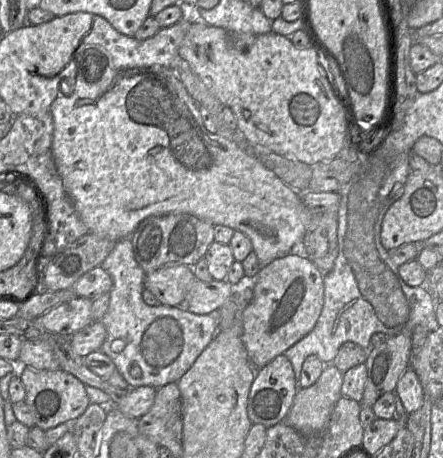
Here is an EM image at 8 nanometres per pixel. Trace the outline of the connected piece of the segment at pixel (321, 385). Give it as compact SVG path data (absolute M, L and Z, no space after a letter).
M325 364L318 380L308 388L298 388L292 406L282 421L294 428L303 436L321 435L330 421L330 416L336 402L341 398L343 373L333 364Z

